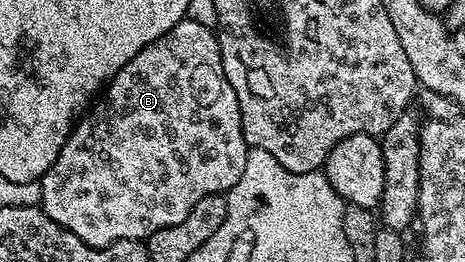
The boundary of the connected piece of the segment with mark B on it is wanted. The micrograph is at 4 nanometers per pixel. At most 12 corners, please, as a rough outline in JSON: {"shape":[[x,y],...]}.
{"shape":[[213,27],[142,48],[39,179],[88,246],[246,168]]}

